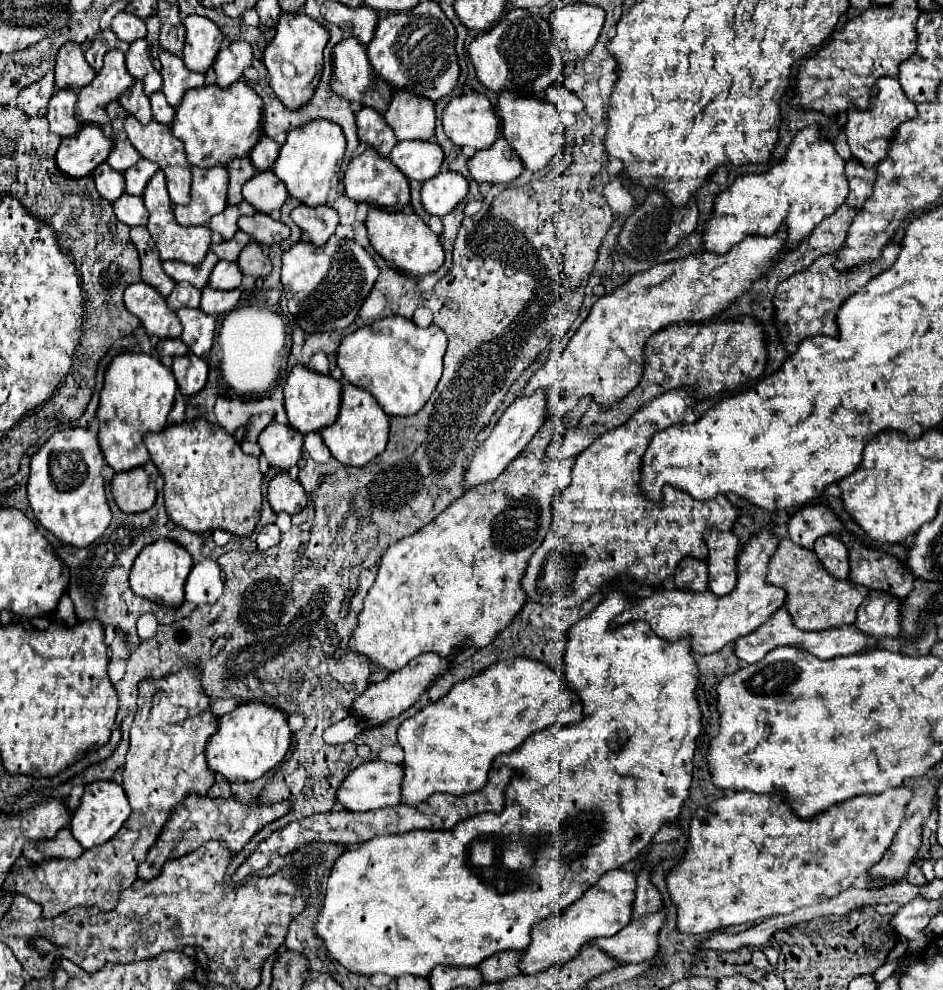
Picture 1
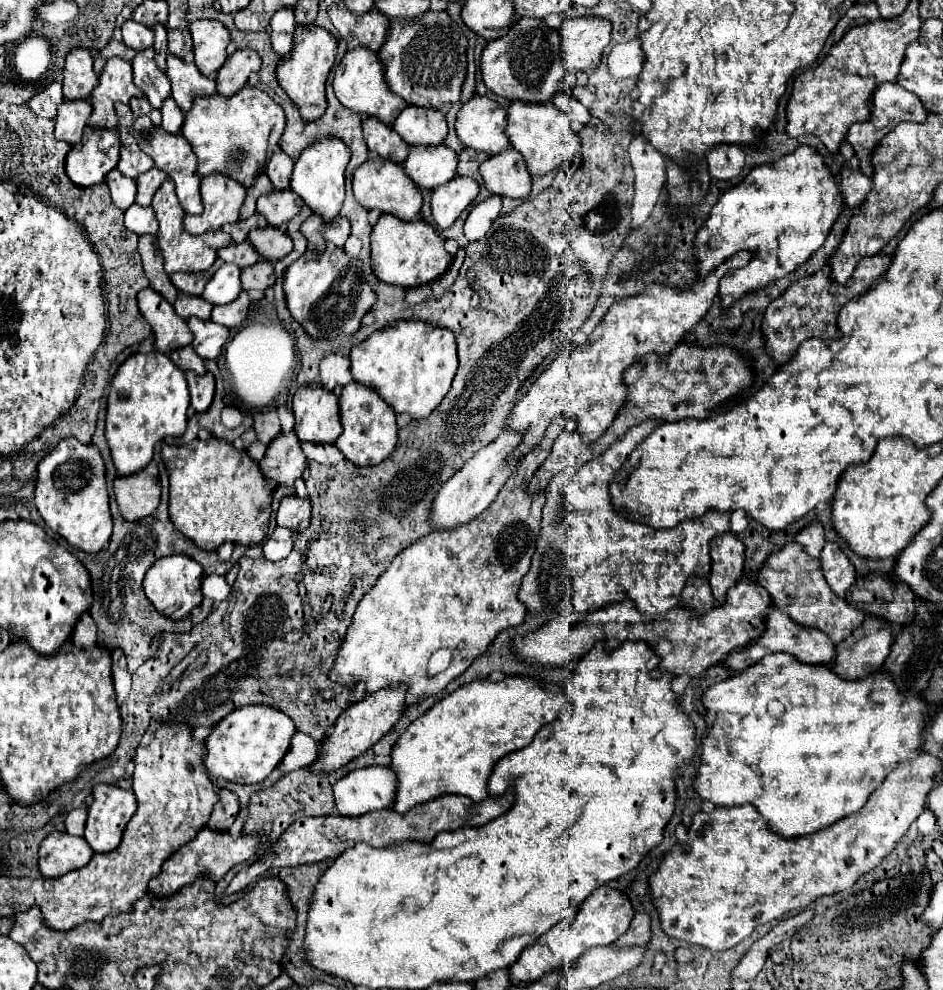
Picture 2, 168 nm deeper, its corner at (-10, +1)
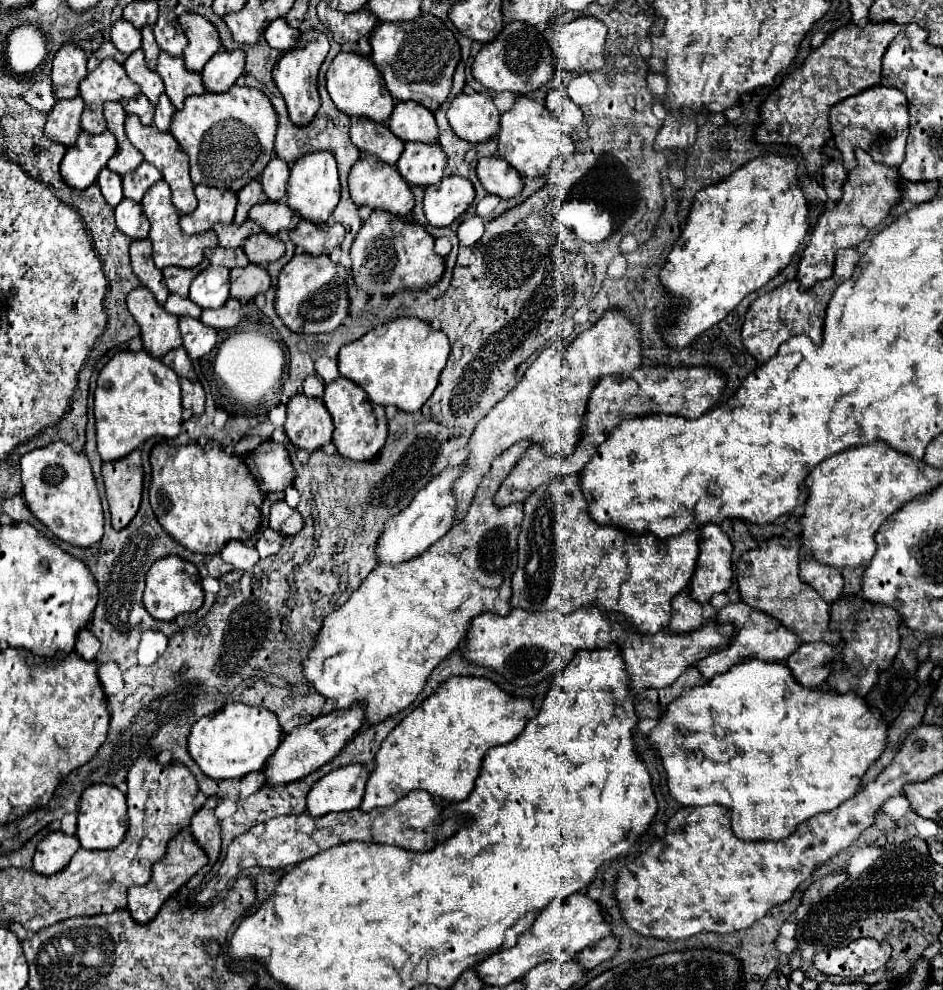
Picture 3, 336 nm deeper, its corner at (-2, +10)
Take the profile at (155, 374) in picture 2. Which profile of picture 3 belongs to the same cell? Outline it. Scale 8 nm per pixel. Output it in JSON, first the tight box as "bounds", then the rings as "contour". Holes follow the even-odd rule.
{"bounds":[95,352,183,462],"contour":[[[141,352],[115,354],[97,378],[95,426],[97,450],[103,462],[119,460],[153,436],[175,438],[183,423],[179,378],[161,360]]]}

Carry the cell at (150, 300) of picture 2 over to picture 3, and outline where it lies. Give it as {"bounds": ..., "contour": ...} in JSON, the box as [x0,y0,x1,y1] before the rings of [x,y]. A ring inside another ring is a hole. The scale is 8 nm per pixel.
{"bounds":[127,286,183,358],"contour":[[[139,286],[131,290],[127,296],[127,308],[141,328],[143,348],[151,352],[151,356],[163,358],[169,350],[181,348],[183,340],[177,328],[179,318],[167,314],[167,310],[157,304],[147,288]]]}

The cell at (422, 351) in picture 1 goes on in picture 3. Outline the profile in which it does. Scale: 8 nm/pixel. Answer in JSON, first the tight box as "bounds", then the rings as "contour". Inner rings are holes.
{"bounds":[337,318,449,412],"contour":[[[397,318],[369,330],[363,338],[345,344],[337,362],[343,378],[359,384],[371,402],[397,406],[403,412],[419,410],[433,394],[449,356],[449,340],[419,318]]]}

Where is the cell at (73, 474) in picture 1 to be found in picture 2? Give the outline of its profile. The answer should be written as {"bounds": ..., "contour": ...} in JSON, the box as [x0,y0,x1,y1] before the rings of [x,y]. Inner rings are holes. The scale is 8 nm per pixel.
{"bounds":[35,437,113,553],"contour":[[[67,437],[43,457],[37,465],[35,505],[43,521],[73,547],[83,549],[85,553],[101,551],[111,537],[113,517],[109,511],[105,463],[97,445],[85,445],[75,437]]]}

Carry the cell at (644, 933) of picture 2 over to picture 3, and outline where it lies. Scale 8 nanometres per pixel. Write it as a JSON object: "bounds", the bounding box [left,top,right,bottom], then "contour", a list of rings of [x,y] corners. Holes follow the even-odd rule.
{"bounds":[577,936,617,972],"contour":[[[607,936],[603,940],[599,940],[597,944],[585,948],[583,952],[577,954],[577,962],[581,964],[581,968],[585,972],[589,972],[591,968],[599,966],[601,962],[609,960],[613,954],[617,952],[617,944],[615,944],[615,936]]]}

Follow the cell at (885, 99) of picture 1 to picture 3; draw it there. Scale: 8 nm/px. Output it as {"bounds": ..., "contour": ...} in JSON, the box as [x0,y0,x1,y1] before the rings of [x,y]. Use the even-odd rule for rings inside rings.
{"bounds":[829,86,909,170],"contour":[[[873,86],[861,94],[849,96],[835,104],[829,112],[829,124],[835,146],[841,152],[845,170],[855,166],[855,148],[863,148],[875,162],[885,166],[901,166],[905,158],[905,140],[909,134],[909,112],[907,98],[895,88]]]}

